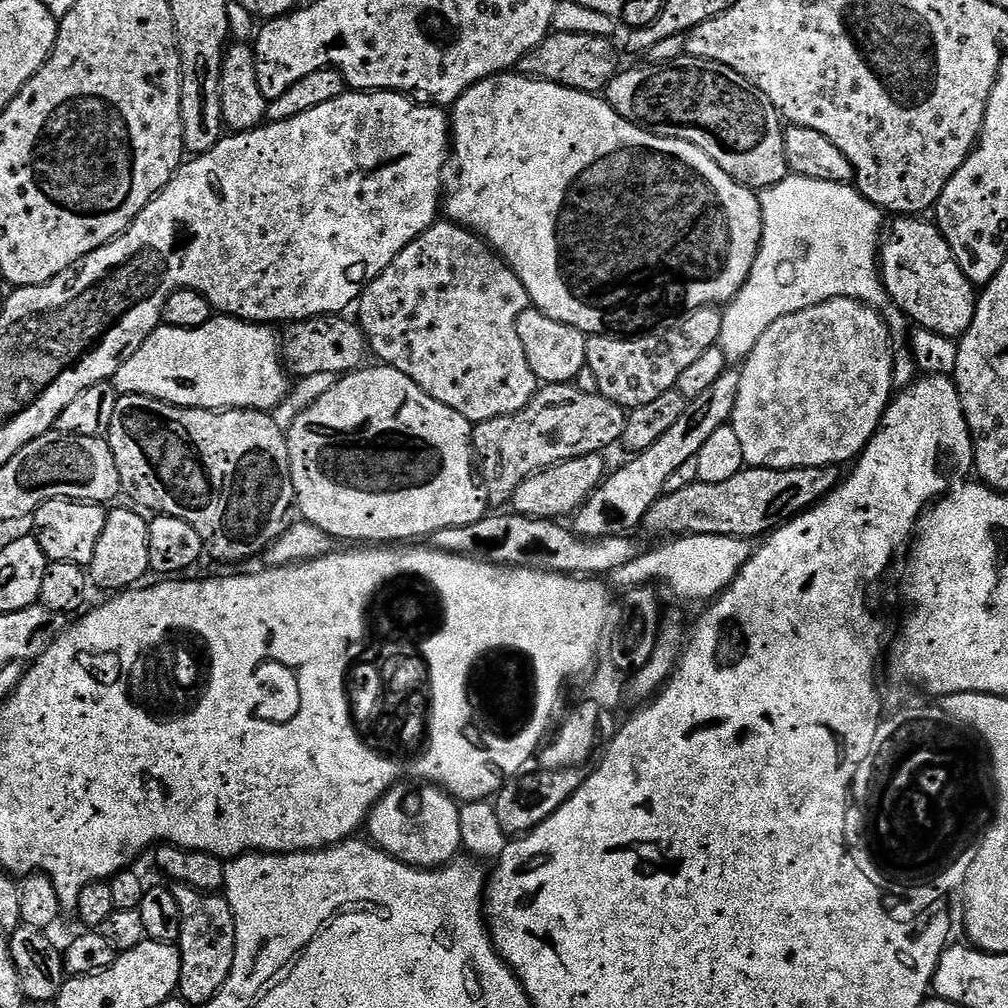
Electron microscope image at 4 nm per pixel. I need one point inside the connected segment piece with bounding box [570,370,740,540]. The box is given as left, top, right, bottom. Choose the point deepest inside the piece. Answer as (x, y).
(622, 500)

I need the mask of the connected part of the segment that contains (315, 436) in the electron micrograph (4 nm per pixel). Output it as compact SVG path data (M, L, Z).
M361 366L355 372L341 375L332 390L327 390L308 409L303 410L294 419L286 435L288 437L288 461L292 485L296 491L295 507L299 515L308 523L318 526L325 534L348 542L416 542L419 536L430 538L438 530L446 530L450 526L470 526L470 522L478 522L489 511L490 505L485 497L481 481L478 479L478 468L474 463L472 451L473 425L468 423L462 414L450 410L450 406L442 406L430 394L423 392L406 374L387 366L368 368Z

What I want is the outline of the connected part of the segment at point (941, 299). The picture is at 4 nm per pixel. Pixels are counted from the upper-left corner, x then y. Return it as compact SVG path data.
M900 216L891 221L890 231L881 243L878 267L888 298L913 325L934 334L959 338L970 330L976 313L977 289L962 274L954 250L935 223L916 216Z

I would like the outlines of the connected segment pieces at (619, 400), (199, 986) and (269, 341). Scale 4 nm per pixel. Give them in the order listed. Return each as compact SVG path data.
M719 307L695 308L693 312L685 312L672 325L661 326L651 332L634 336L605 334L603 336L588 336L586 346L586 367L594 370L594 378L598 381L598 392L619 408L631 410L638 406L646 406L646 402L654 402L661 394L673 391L679 385L683 372L698 362L698 357L711 348L717 347L722 334L723 311Z
M172 884L174 898L178 898L178 910L182 910L182 930L178 947L180 949L179 999L185 1005L207 1006L222 990L230 970L234 966L236 953L236 923L228 905L228 898L214 892L199 892L185 884Z
M223 314L197 328L161 326L152 331L146 342L142 342L142 346L138 346L122 366L118 366L114 377L117 393L149 396L176 404L179 408L249 408L268 412L287 398L290 389L290 376L280 354L280 336L276 331L275 327L266 324L253 324Z

